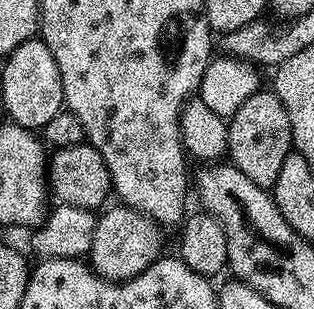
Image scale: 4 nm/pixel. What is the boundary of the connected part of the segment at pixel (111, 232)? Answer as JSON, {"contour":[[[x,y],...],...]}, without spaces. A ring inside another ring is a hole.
{"contour":[[[108,206],[96,216],[94,242],[90,242],[87,263],[104,280],[129,280],[146,270],[155,260],[161,259],[164,236],[159,224],[146,214],[127,206]]]}

